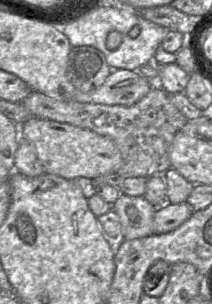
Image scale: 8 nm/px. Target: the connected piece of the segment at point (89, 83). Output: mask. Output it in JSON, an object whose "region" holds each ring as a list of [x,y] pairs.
{"region":[[[90,46],[72,47],[68,57],[68,80],[79,91],[87,93],[104,84],[113,70],[104,54]]]}

